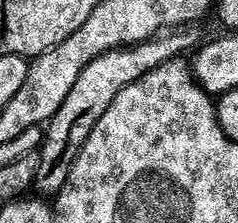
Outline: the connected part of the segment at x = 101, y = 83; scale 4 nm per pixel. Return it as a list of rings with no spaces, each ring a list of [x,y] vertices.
[[[160,36],[152,38],[150,42],[143,42],[139,46],[114,50],[105,56],[97,56],[97,60],[93,60],[93,64],[89,64],[89,68],[85,68],[81,76],[77,76],[77,84],[73,84],[73,92],[65,96],[65,104],[57,108],[57,116],[53,116],[45,127],[43,145],[37,151],[39,167],[34,184],[36,191],[40,190],[43,194],[57,196],[61,188],[65,188],[71,166],[77,160],[85,140],[89,140],[93,128],[97,128],[97,120],[105,116],[109,104],[113,104],[115,97],[125,88],[129,88],[129,84],[141,80],[141,76],[153,72],[161,64],[178,59],[182,55],[179,53],[186,48],[187,42],[183,38],[175,37],[179,36]]]

